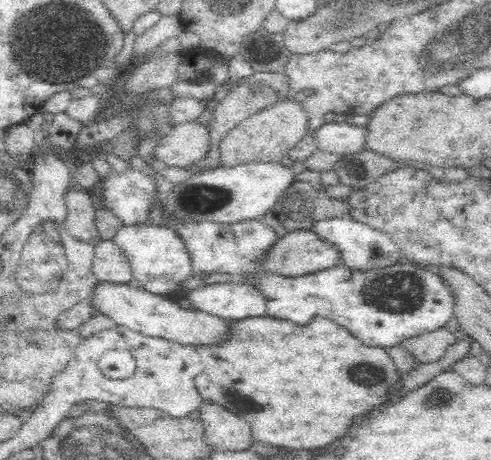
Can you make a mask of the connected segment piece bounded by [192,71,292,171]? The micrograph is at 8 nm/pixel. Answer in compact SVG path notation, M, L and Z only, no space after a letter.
M282 71L255 72L252 76L243 78L240 84L235 85L232 92L223 95L222 102L219 102L215 107L213 117L209 122L211 127L211 152L204 160L198 162L197 165L192 168L196 168L196 171L199 169L208 171L221 167L219 158L217 157L219 154L218 142L220 142L220 138L226 135L230 130L236 128L240 122L246 121L250 116L258 114L258 112L261 112L264 108L286 101L291 94L290 80Z

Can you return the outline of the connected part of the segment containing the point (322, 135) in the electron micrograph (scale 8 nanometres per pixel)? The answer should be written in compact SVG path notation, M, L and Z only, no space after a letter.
M324 124L312 135L315 137L318 150L332 154L356 154L368 150L367 136L370 134L368 126L354 126L354 124Z

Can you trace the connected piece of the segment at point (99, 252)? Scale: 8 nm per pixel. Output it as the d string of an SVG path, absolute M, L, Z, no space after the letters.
M113 240L94 243L91 249L91 269L99 282L128 283L133 280L128 259Z

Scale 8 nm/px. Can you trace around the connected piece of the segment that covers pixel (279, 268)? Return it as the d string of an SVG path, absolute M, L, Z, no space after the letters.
M294 230L286 236L280 237L267 257L263 258L263 266L274 274L291 275L300 277L312 273L320 273L326 270L334 270L343 261L342 249L328 239L322 239L312 230Z

